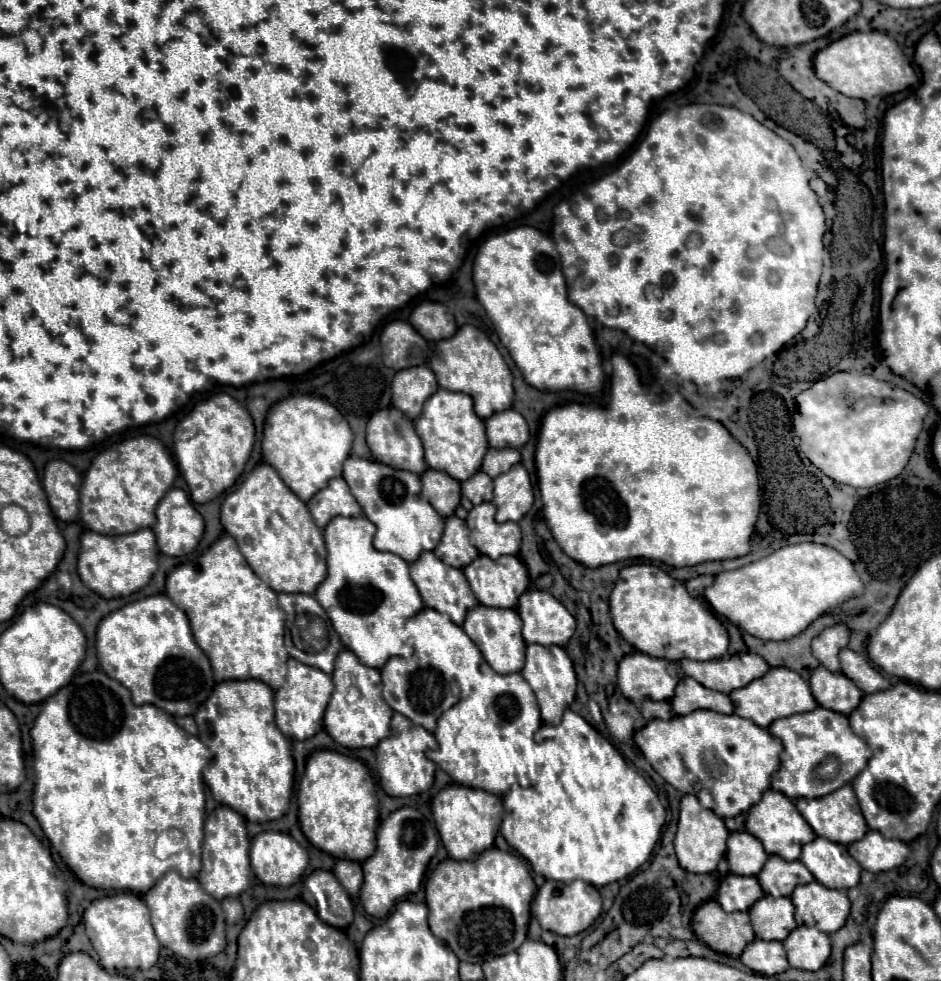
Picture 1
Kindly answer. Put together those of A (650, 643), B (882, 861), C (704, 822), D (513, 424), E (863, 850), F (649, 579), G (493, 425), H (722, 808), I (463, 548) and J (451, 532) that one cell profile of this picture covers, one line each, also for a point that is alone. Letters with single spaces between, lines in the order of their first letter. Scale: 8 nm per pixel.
A F
B E
C
D G
H
I J

